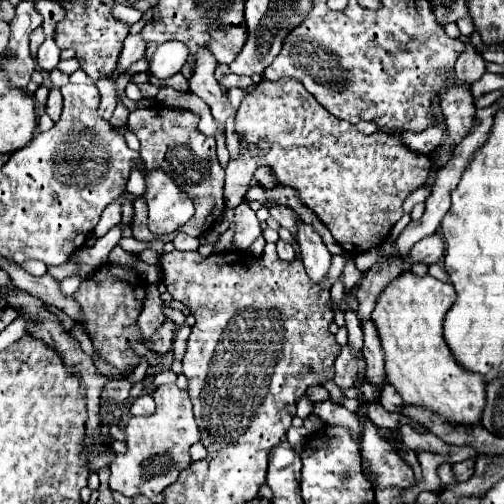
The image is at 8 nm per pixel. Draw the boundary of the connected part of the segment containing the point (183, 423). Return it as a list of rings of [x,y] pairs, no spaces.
[[[175,383],[171,385],[161,385],[155,389],[153,393],[153,399],[157,403],[157,411],[151,415],[151,417],[131,417],[125,431],[127,431],[127,447],[129,451],[125,455],[117,455],[115,463],[111,465],[111,479],[109,479],[109,487],[111,491],[119,491],[121,495],[125,497],[137,497],[137,495],[143,495],[155,503],[163,503],[163,491],[177,481],[179,473],[183,469],[187,469],[191,465],[191,457],[189,457],[189,447],[193,443],[199,441],[201,433],[199,433],[199,427],[195,425],[195,419],[193,419],[193,405],[191,405],[191,399],[187,395],[187,391],[181,391],[177,389]]]

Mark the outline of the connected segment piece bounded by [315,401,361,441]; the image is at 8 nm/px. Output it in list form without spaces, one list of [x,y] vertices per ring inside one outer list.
[[[323,401],[323,403],[315,403],[315,415],[319,415],[325,423],[335,423],[341,427],[347,427],[351,431],[351,435],[355,435],[355,439],[361,441],[361,431],[359,431],[359,417],[351,411],[347,411],[341,405],[335,405],[331,401]]]

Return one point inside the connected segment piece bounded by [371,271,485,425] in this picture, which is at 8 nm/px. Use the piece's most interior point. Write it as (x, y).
(409, 315)

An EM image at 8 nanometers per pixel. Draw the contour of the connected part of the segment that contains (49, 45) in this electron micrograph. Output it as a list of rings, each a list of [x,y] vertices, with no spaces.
[[[49,37],[45,39],[45,43],[39,47],[39,53],[37,53],[37,65],[41,71],[53,71],[59,63],[59,53],[61,49],[55,45],[55,39]]]

